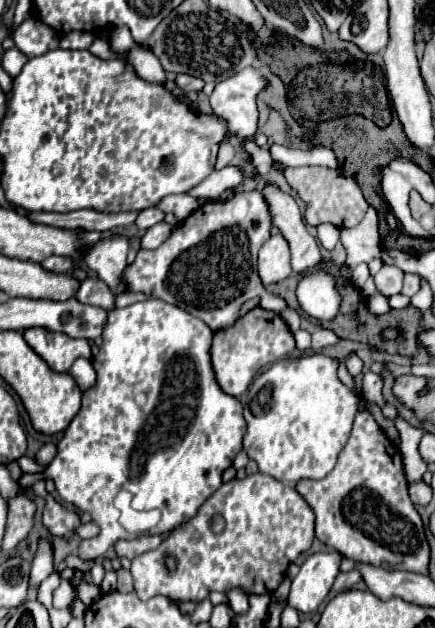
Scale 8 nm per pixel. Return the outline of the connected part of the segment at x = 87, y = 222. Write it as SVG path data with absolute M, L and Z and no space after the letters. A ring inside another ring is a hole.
M72 211L68 215L60 213L28 213L26 217L32 223L60 227L60 229L86 229L86 231L110 231L114 227L132 225L140 211L128 213L98 213L98 211Z

